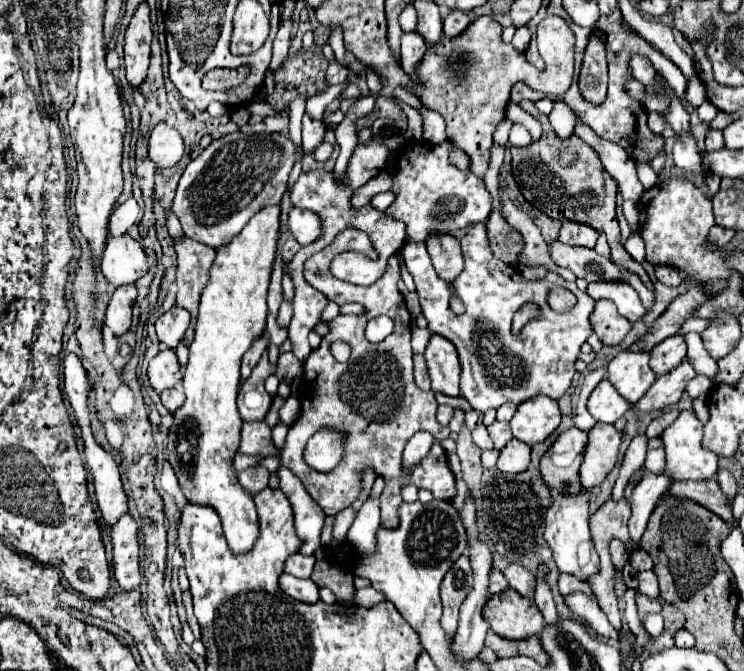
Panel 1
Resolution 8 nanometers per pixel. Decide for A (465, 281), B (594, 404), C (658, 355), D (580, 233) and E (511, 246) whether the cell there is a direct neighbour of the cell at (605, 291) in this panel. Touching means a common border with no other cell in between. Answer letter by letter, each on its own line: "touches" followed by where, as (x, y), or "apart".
A: touches (589, 296)
B: apart
C: apart
D: apart
E: apart

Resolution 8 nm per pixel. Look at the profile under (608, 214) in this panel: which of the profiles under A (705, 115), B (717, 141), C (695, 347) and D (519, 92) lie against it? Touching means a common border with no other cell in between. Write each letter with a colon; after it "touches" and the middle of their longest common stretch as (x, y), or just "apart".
A: apart
B: apart
C: apart
D: touches (527, 100)

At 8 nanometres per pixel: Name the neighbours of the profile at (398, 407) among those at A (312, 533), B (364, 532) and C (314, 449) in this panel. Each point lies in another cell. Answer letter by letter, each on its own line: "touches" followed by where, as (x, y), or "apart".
A: touches (304, 488)
B: touches (379, 512)
C: touches (311, 437)

